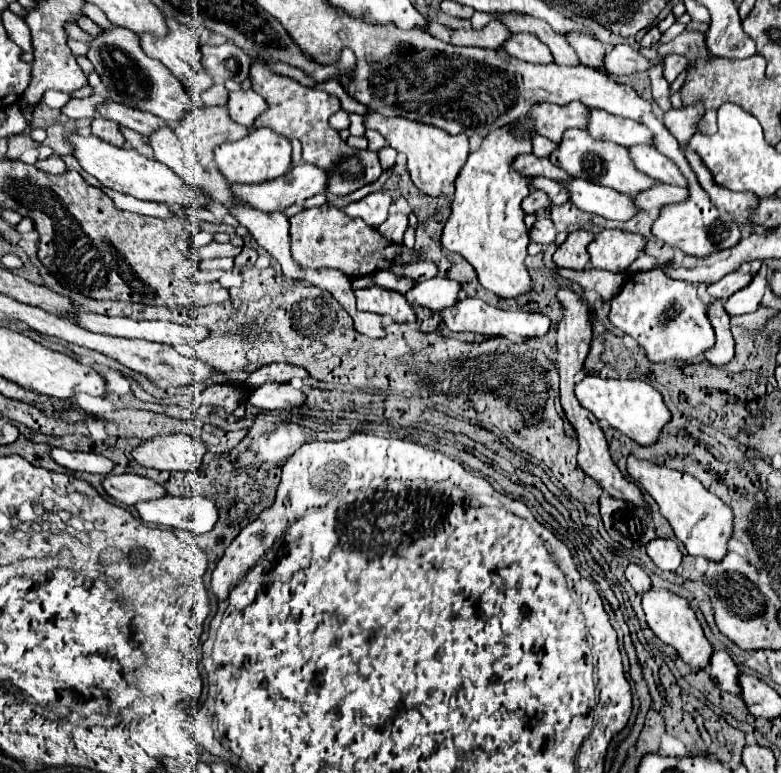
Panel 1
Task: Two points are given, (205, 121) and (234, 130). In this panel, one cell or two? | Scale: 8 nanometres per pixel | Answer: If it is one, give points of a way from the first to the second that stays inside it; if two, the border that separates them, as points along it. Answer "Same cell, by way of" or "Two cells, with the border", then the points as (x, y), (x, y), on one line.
Same cell, by way of (218, 128)

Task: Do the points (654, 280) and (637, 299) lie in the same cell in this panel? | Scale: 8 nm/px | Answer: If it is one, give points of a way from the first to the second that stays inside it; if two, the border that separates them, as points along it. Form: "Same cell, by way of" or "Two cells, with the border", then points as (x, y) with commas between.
Same cell, by way of (647, 290)

